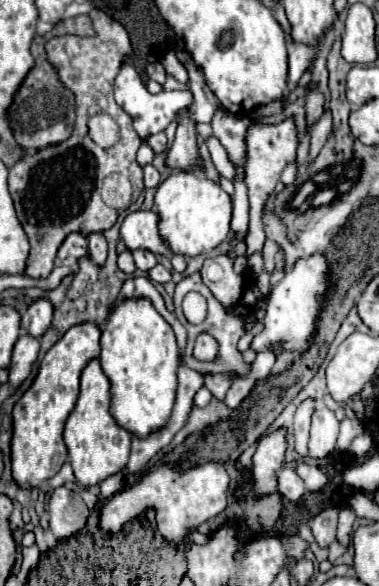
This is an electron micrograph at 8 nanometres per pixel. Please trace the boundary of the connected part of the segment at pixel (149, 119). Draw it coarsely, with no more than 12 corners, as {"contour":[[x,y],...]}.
{"contour":[[124,64],[114,82],[140,138],[168,128],[191,106],[189,90],[150,94]]}

